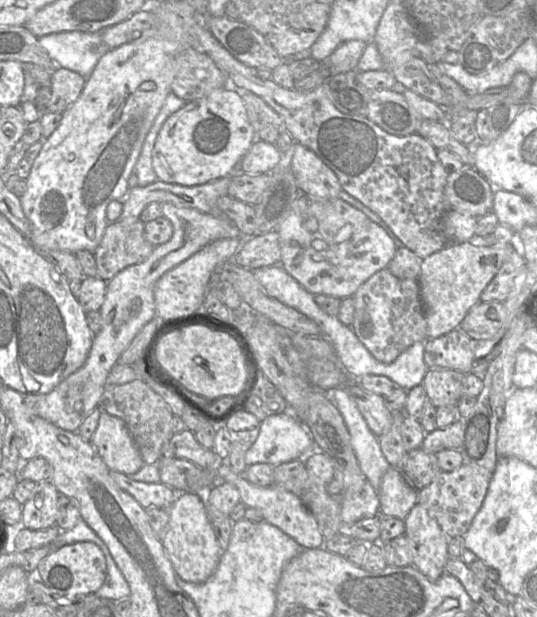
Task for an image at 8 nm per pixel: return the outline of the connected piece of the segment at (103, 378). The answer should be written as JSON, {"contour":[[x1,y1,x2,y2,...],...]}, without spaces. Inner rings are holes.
{"contour":[[171,203,161,204,163,216,172,223,172,237,168,242,154,247,143,262,125,268,107,281,105,300,99,310,102,327,93,337,85,363,35,402,36,415,65,431,76,432,86,417,98,407,112,367,141,329,156,317,154,288,158,280,208,244,224,238,240,237,236,226,224,215,214,216]]}

